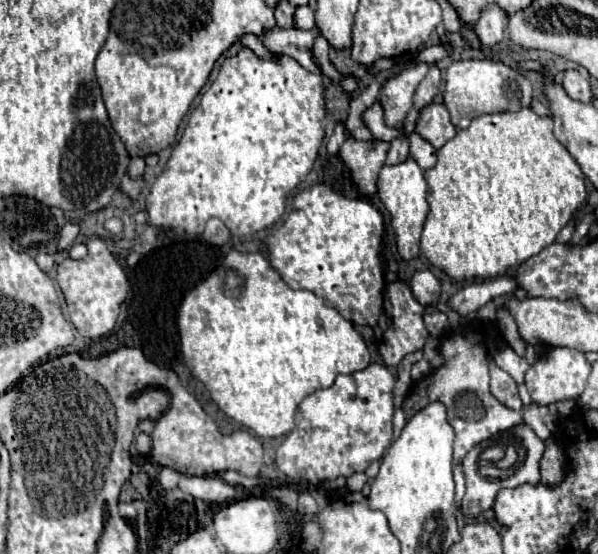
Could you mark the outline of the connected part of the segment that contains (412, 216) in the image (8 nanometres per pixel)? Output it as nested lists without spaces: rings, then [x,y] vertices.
[[[411,157],[405,163],[399,163],[395,167],[385,165],[379,173],[377,187],[379,187],[379,199],[391,215],[391,227],[393,227],[393,233],[395,233],[397,251],[405,261],[411,261],[413,257],[419,255],[421,231],[423,231],[423,223],[425,223],[427,211],[429,211],[427,181],[423,177],[423,171],[419,169],[419,165]]]

